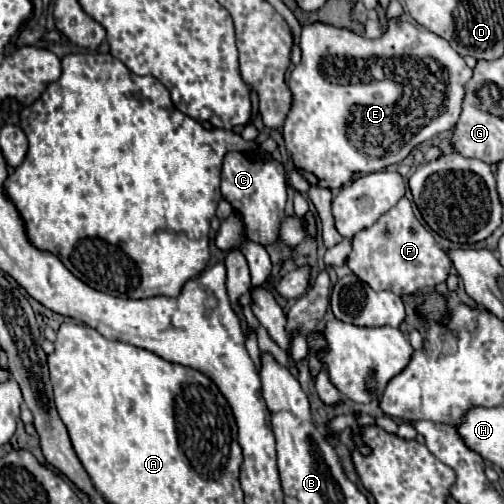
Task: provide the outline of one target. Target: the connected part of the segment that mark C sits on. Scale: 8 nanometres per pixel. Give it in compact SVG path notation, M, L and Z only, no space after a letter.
M229 152L223 160L221 172L221 194L245 222L245 236L263 246L277 240L279 224L285 218L285 200L287 200L285 172L277 160L259 162L251 154Z

